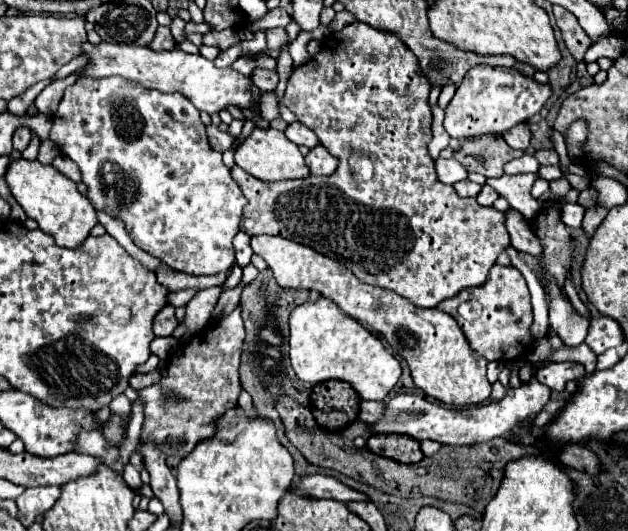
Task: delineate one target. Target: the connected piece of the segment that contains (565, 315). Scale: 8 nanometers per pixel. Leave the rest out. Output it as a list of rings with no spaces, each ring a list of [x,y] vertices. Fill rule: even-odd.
[[[550,282],[548,284],[550,292],[552,292],[552,302],[548,308],[548,316],[550,316],[550,326],[560,334],[560,338],[564,338],[564,342],[568,342],[568,346],[578,346],[584,342],[586,332],[588,332],[588,320],[582,318],[570,302],[562,300],[560,292],[556,290],[556,284]]]

